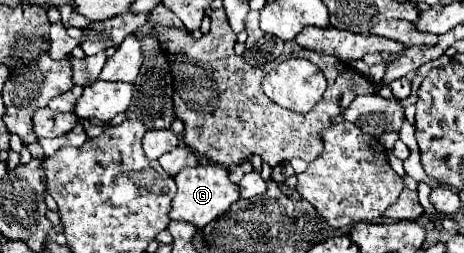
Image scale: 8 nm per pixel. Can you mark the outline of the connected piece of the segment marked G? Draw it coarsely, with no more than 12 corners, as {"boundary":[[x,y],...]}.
{"boundary":[[211,163],[173,179],[169,217],[205,227],[239,199],[229,171]]}

